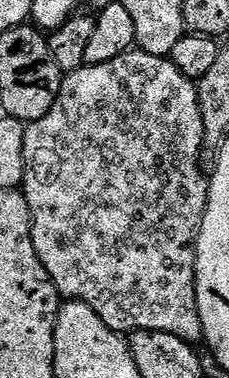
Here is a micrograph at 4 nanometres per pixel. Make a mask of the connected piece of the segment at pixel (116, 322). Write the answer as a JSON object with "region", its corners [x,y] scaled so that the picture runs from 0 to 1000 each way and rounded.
{"region":[[[572,132],[524,143],[524,153],[489,153],[489,164],[454,164],[450,169],[376,169],[341,180],[323,190],[301,193],[275,209],[271,235],[245,259],[245,270],[227,280],[227,291],[210,291],[210,302],[192,302],[192,312],[144,320],[114,341],[114,362],[105,365],[105,418],[114,421],[114,471],[96,479],[87,497],[114,521],[122,545],[131,548],[131,585],[140,587],[140,640],[157,651],[157,672],[175,683],[175,693],[192,704],[192,714],[210,714],[210,725],[227,735],[227,746],[245,757],[258,786],[284,788],[293,796],[345,794],[358,804],[402,810],[402,820],[419,820],[419,831],[450,852],[520,884],[563,884],[607,878],[611,873],[664,873],[668,878],[712,878],[716,884],[769,884],[769,894],[803,894],[803,905],[860,913],[882,899],[882,854],[873,852],[873,820],[856,810],[856,672],[865,669],[865,614],[882,606],[882,579],[891,577],[891,556],[908,534],[908,513],[917,511],[917,481],[904,458],[882,458],[882,378],[908,368],[900,347],[900,325],[882,310],[882,265],[856,235],[852,214],[830,212],[803,196],[786,196],[786,185],[769,185],[769,175],[742,156],[716,148],[668,148],[616,132]]]}

